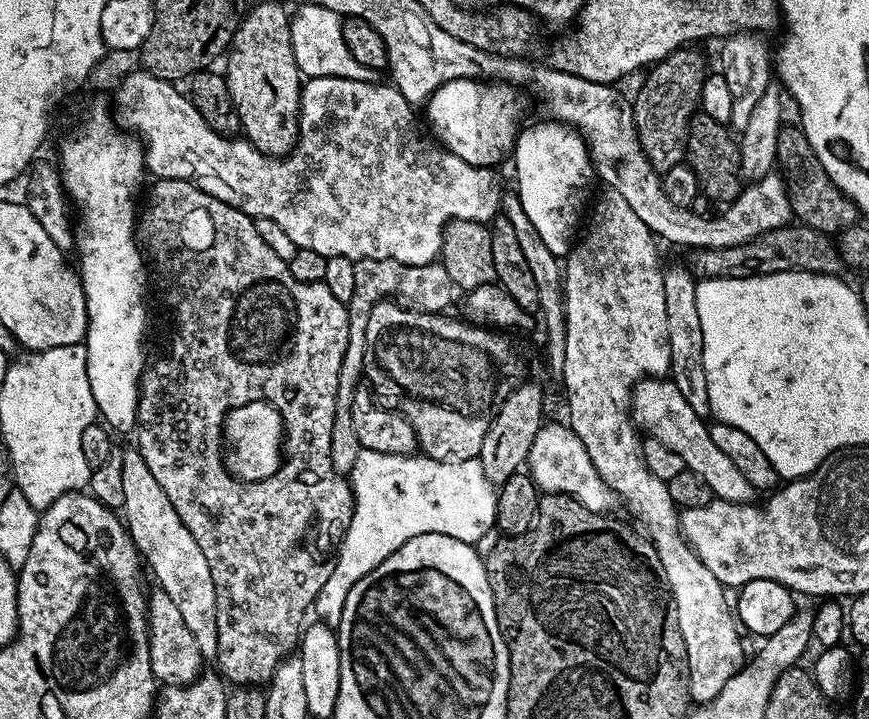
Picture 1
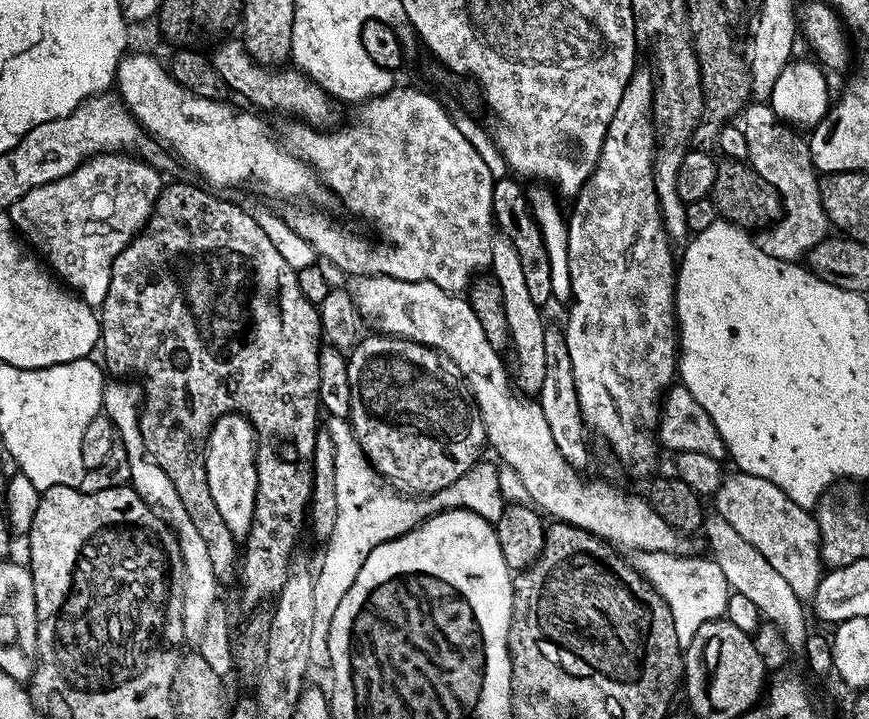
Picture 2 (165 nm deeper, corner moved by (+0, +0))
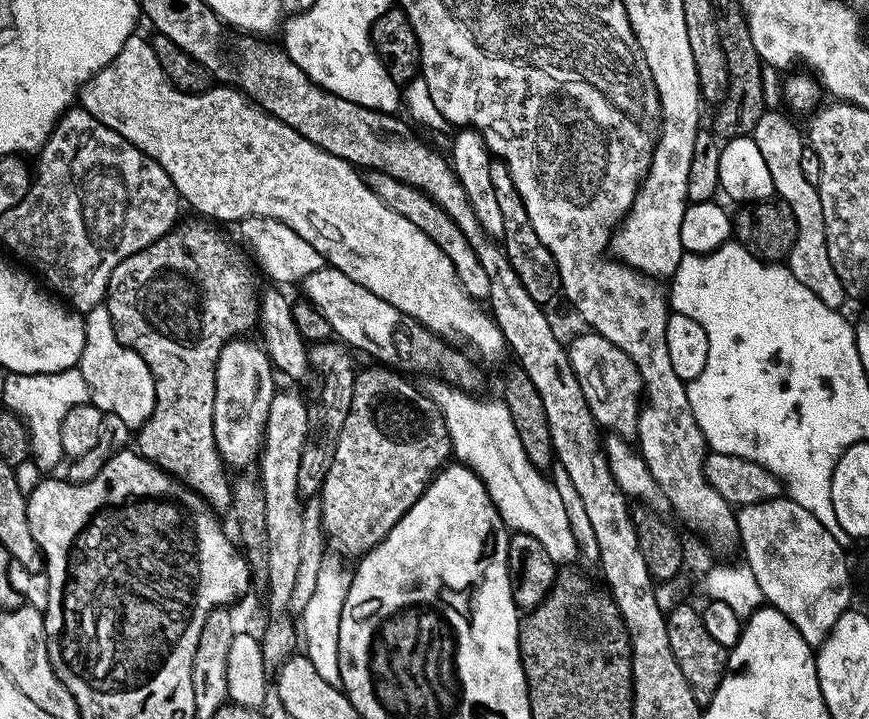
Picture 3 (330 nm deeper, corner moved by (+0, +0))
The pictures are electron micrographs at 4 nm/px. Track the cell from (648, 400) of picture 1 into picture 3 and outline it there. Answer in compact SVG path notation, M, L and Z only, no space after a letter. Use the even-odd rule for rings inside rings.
M790 498L739 509L736 525L740 531L739 547L744 547L743 559L754 572L765 601L777 608L808 644L821 645L839 616L853 603L849 553L834 542L834 534L810 510L802 510Z

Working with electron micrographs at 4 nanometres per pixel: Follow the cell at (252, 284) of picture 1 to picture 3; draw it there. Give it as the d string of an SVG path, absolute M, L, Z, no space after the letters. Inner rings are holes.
M192 218L177 223L162 238L158 238L150 246L130 254L118 266L114 266L114 274L110 274L108 283L108 295L106 305L109 310L110 318L113 320L113 328L116 331L117 338L127 347L133 348L153 374L156 383L156 405L150 414L150 418L139 428L134 436L134 444L141 456L147 458L152 464L158 465L164 471L170 473L177 480L182 481L188 488L195 490L199 496L208 501L214 512L222 514L229 509L231 501L231 489L229 477L224 476L224 464L217 452L217 446L214 442L213 414L214 414L214 390L216 389L216 363L220 357L220 352L224 349L229 340L239 337L241 334L248 334L248 331L255 329L258 324L258 287L252 281L252 272L248 269L246 261L240 257L240 252L236 248L228 245L228 240L219 232L215 223L209 222L204 218Z

